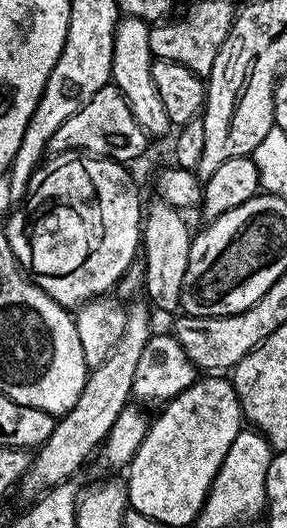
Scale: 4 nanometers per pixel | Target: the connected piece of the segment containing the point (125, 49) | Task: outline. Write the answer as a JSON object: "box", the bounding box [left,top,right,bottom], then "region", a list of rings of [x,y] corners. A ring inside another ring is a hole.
{"box":[111,17,173,139],"region":[[[120,17],[113,40],[111,82],[125,96],[137,124],[141,124],[145,133],[155,139],[161,137],[162,134],[169,133],[170,135],[173,127],[169,120],[169,112],[165,112],[165,104],[161,104],[161,92],[157,92],[157,84],[153,84],[152,55],[149,46],[150,30],[151,26],[139,18]]]}

